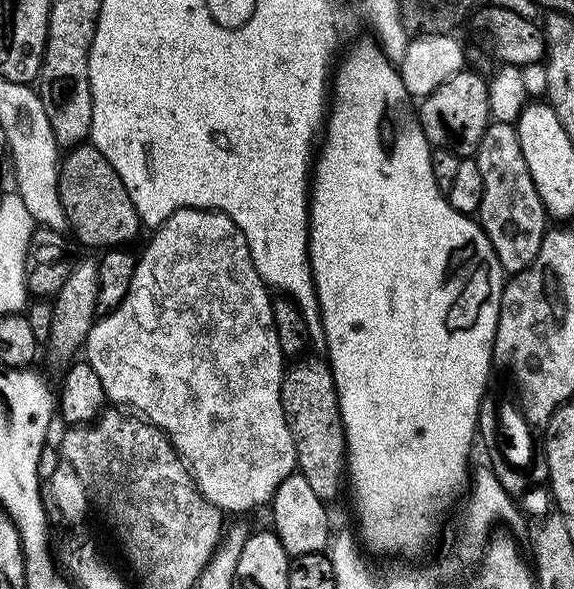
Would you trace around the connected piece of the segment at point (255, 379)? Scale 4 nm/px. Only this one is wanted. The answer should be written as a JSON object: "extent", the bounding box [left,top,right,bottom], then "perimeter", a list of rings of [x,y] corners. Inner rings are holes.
{"extent":[82,207,296,512],"perimeter":[[[183,207],[175,211],[162,226],[155,228],[151,235],[152,240],[149,241],[148,248],[142,253],[139,252],[134,277],[130,281],[130,289],[126,297],[111,311],[101,314],[88,331],[88,337],[82,348],[86,361],[92,366],[94,373],[98,373],[98,378],[102,381],[104,398],[109,404],[119,405],[121,408],[139,413],[167,435],[172,448],[187,463],[196,488],[200,490],[206,501],[210,501],[223,512],[229,510],[228,503],[232,507],[244,503],[248,511],[262,506],[263,503],[264,506],[271,504],[278,485],[282,485],[282,481],[286,481],[286,477],[296,471],[296,450],[294,437],[290,437],[290,425],[286,425],[280,396],[286,370],[285,364],[256,363],[260,359],[256,351],[274,351],[274,353],[280,351],[276,326],[272,324],[272,299],[269,288],[254,265],[242,229],[238,229],[238,225],[234,225],[234,221],[226,217],[226,213],[203,207]]]}

